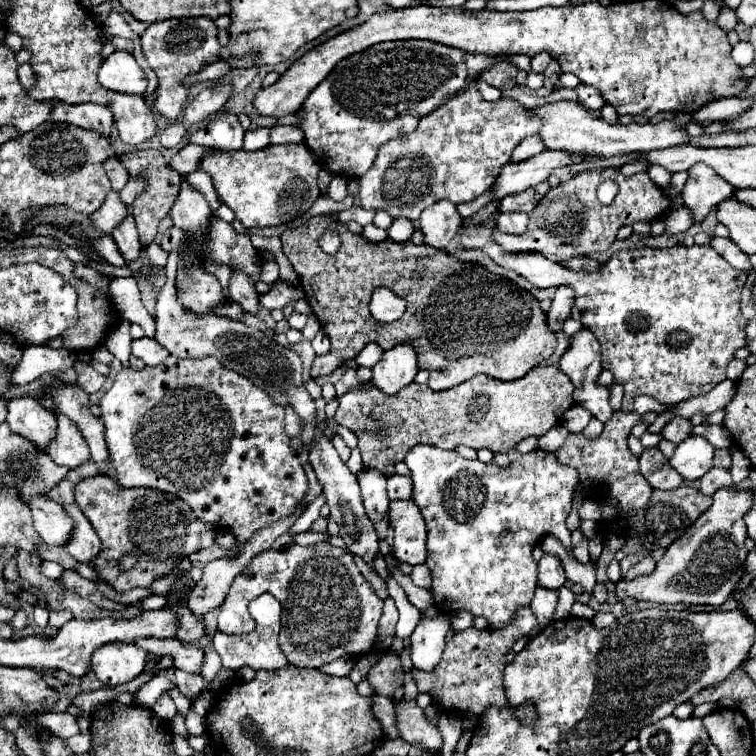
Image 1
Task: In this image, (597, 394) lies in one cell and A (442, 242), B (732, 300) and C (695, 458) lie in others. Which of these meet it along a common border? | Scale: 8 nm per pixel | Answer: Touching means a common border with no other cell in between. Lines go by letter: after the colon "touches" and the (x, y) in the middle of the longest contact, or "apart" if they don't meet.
A: apart
B: touches (599, 344)
C: apart

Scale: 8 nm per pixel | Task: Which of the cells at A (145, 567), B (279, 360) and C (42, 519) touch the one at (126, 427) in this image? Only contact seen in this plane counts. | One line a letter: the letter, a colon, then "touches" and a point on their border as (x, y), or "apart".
A: touches (141, 487)
B: touches (232, 370)
C: apart

